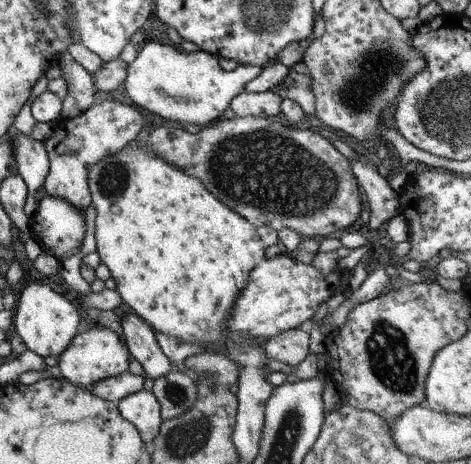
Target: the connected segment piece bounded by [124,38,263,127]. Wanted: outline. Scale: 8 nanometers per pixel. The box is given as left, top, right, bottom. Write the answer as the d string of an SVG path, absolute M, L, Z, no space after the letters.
M148 38L139 46L136 59L127 64L124 86L138 108L178 124L208 127L219 120L232 100L243 92L244 86L257 78L262 70L263 66L239 65L234 71L225 72L212 54L202 50L182 54L172 46Z

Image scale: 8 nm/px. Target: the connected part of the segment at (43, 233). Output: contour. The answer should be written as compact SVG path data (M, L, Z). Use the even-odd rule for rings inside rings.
M47 195L30 216L31 236L60 261L79 252L85 238L86 224L74 206Z

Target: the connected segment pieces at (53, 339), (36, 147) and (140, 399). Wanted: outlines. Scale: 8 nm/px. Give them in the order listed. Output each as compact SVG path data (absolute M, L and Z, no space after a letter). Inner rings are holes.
M32 282L16 298L13 309L13 329L25 343L25 346L36 355L46 358L59 355L72 343L77 336L81 316L75 304L68 298L54 292L48 284Z
M13 129L13 147L18 175L30 193L40 190L49 174L50 160L43 142Z
M145 389L133 393L120 400L117 408L120 415L138 430L144 443L150 445L156 439L164 421L160 404L153 393Z

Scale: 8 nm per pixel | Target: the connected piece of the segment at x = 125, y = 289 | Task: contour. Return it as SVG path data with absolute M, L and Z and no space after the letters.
M145 139L140 141L108 155L88 174L91 203L96 209L94 236L101 262L116 281L123 302L155 331L214 346L219 340L233 339L225 330L227 317L248 276L264 258L266 246L259 238L258 228L215 198L198 178L171 166L149 149Z

